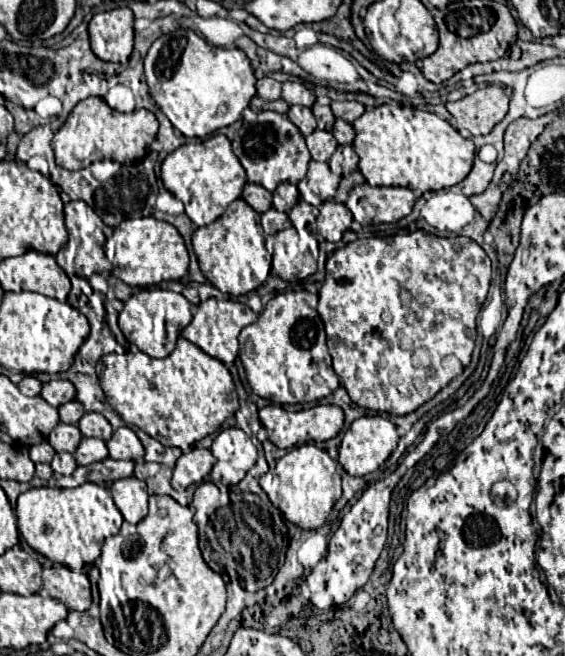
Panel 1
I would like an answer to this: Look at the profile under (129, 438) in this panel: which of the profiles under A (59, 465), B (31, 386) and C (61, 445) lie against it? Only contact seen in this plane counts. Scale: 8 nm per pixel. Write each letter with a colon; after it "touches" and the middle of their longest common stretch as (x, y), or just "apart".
A: apart
B: apart
C: apart

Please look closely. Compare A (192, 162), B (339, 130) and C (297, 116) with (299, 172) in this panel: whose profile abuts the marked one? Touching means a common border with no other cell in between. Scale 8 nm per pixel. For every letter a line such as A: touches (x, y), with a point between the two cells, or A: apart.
A: touches (238, 160)
B: apart
C: touches (295, 125)

